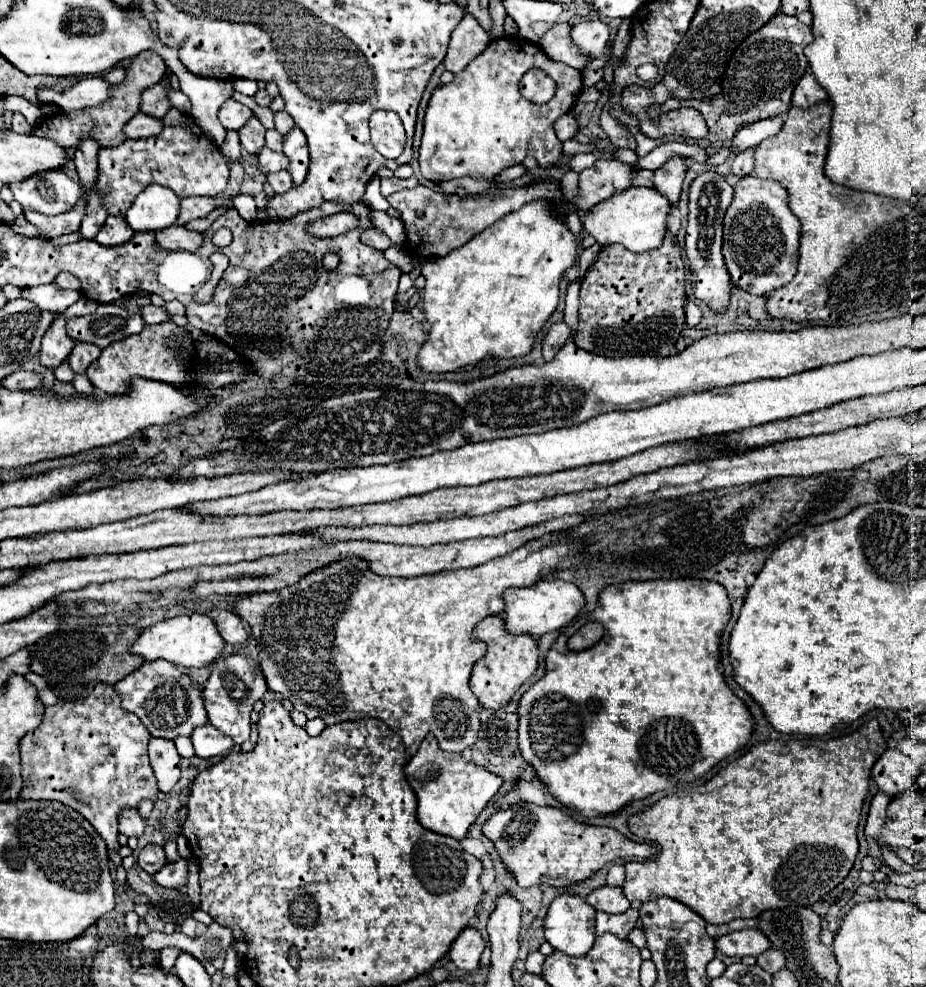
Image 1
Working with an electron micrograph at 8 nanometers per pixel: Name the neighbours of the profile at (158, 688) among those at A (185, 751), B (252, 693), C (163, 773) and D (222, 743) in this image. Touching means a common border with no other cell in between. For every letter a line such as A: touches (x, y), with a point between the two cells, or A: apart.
A: touches (181, 735)
B: touches (203, 704)
C: touches (162, 738)
D: touches (196, 727)

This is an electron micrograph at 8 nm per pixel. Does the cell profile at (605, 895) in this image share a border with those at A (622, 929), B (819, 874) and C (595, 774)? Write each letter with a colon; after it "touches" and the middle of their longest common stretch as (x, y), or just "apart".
A: touches (613, 914)
B: touches (624, 895)
C: apart

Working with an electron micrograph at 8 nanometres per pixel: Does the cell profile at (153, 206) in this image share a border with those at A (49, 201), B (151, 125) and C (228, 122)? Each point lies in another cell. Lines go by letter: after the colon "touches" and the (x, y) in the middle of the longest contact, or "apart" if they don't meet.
A: apart
B: apart
C: apart

